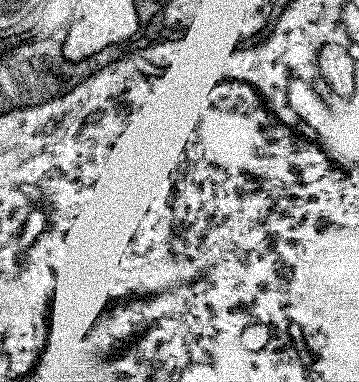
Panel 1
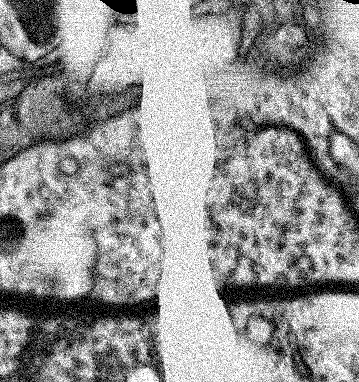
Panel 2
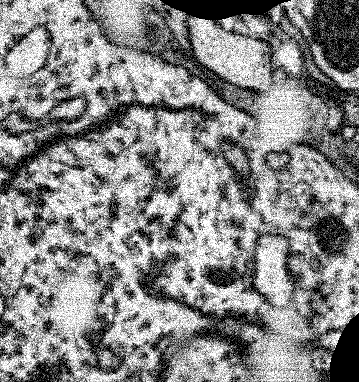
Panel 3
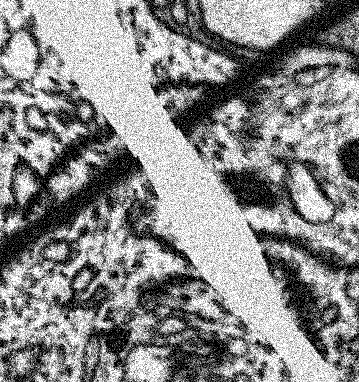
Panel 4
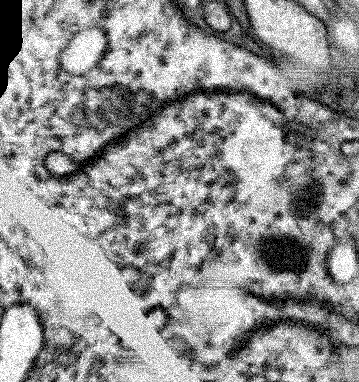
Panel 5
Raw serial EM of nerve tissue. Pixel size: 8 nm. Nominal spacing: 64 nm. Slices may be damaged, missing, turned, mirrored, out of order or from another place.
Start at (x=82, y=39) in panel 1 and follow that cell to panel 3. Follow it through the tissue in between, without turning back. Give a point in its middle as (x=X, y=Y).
(x=243, y=61)

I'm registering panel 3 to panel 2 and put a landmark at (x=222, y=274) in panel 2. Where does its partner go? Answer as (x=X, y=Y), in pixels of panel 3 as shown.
(x=164, y=261)

